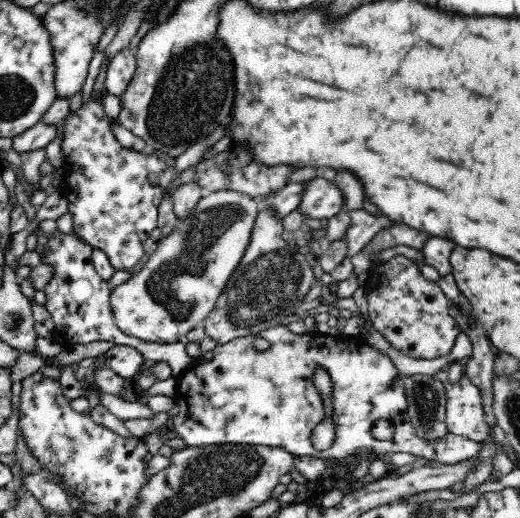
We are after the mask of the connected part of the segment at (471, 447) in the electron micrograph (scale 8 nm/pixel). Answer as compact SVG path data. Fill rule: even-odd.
M278 325L273 326L267 329L263 329L263 331L259 331L257 335L247 335L233 338L231 341L228 341L224 344L217 344L212 351L213 359L211 361L207 361L207 363L193 365L188 370L186 369L180 377L178 377L178 395L175 399L175 405L179 406L180 411L176 417L173 417L173 426L175 428L175 433L181 436L181 439L185 440L185 444L187 446L192 447L202 447L202 446L211 446L211 445L226 445L226 444L246 444L246 445L265 445L269 447L283 447L283 449L295 454L296 456L300 455L310 455L319 459L324 459L329 462L334 462L338 460L345 459L359 459L363 453L370 453L369 455L375 457L380 456L387 459L390 455L394 453L411 453L411 455L426 457L427 459L434 460L435 462L439 462L440 464L454 464L458 461L469 459L470 457L476 457L479 450L481 450L482 445L479 442L473 442L469 439L460 437L459 435L448 434L448 436L443 437L441 440L437 442L427 442L427 440L421 440L415 434L415 428L411 426L411 422L409 422L407 416L407 397L405 396L405 386L403 386L403 377L395 368L395 364L391 362L391 359L382 353L379 353L375 348L368 346L363 339L358 337L346 337L342 334L338 334L336 332L330 331L320 331L316 329L314 332L304 332L303 334L296 334L291 332L287 325ZM257 337L263 337L270 343L270 347L264 351L259 351L253 347L253 341L257 339ZM317 369L324 369L329 373L331 377L333 385L333 404L331 405L329 410L325 410L325 406L323 406L323 400L321 400L321 396L319 396L319 392L317 392L317 388L315 388L315 383L313 383L313 373L317 371ZM331 418L331 422L333 422L333 426L335 426L335 443L334 446L330 449L325 450L317 450L312 443L312 436L315 427L322 423L324 419ZM379 419L387 419L387 421L391 422L391 426L393 426L393 439L391 441L378 441L374 439L372 435L372 428L376 425L376 422Z

